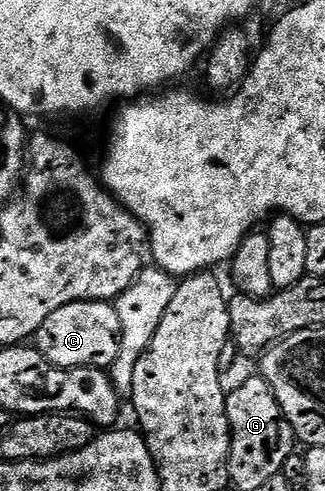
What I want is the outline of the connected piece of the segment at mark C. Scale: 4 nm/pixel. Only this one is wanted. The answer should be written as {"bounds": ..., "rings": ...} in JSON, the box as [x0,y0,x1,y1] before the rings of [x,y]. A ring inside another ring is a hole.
{"bounds":[35,300,120,370],"rings":[[[77,300],[63,306],[39,326],[35,347],[60,368],[104,368],[109,370],[120,352],[119,315],[112,303],[103,300]]]}

